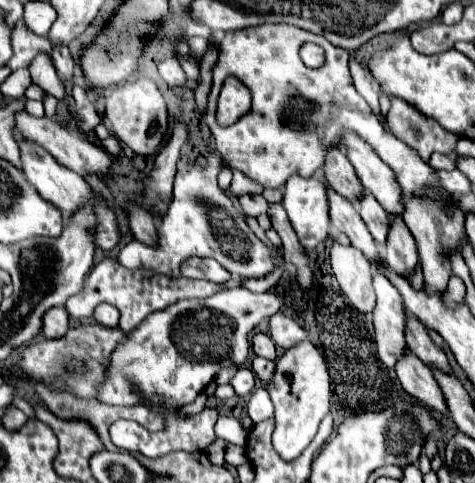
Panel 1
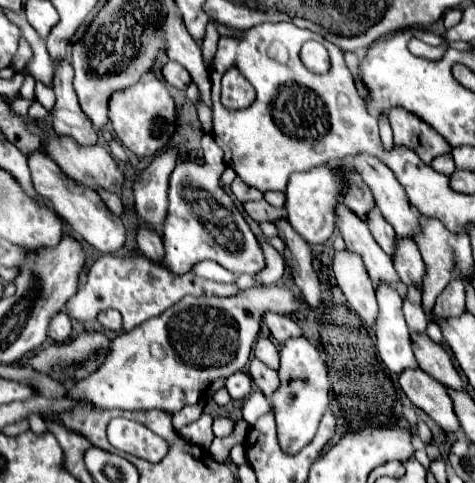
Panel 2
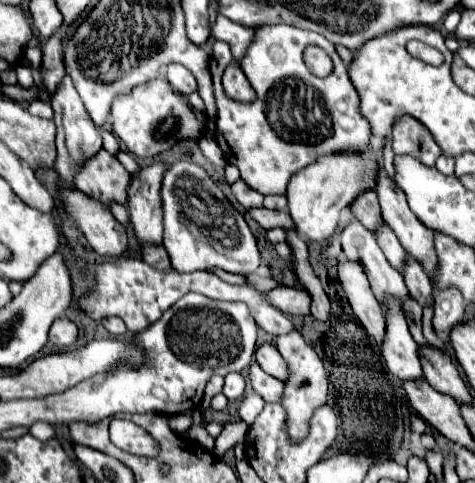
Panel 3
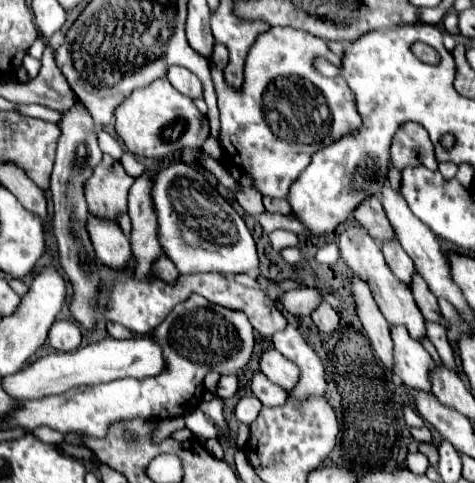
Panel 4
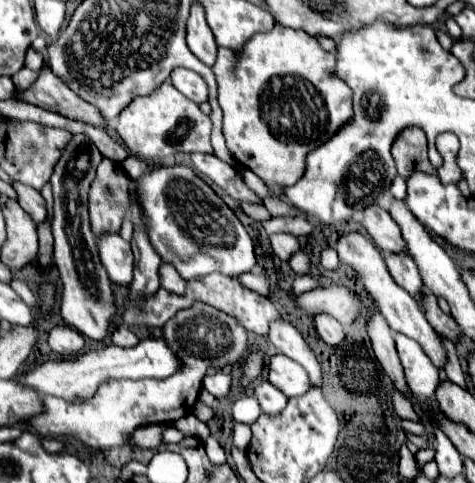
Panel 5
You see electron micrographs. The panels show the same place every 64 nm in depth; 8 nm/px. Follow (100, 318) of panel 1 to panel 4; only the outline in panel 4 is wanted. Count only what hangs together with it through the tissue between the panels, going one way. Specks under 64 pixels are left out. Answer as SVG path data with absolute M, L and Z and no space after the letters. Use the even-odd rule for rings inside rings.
M106 322L106 330L112 338L118 338L118 340L124 340L124 338L132 338L132 332L128 328L124 328L122 324L116 324L116 322Z

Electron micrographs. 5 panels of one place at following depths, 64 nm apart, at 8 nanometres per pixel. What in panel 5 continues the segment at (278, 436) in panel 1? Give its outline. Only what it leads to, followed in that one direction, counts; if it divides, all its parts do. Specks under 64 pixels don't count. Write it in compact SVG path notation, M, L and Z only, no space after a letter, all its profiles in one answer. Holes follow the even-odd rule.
M278 320L276 324L272 324L268 338L270 338L270 342L276 346L276 350L280 354L292 358L294 362L298 362L308 372L312 388L320 388L322 386L320 362L316 360L316 356L310 350L310 346L304 342L302 334L290 322Z

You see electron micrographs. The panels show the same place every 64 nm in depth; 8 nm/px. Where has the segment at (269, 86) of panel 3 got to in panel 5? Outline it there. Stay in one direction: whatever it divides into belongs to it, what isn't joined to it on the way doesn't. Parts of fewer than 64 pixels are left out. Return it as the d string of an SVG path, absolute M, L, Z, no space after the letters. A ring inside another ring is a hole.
M276 24L270 32L256 34L248 40L238 56L228 48L218 48L212 72L218 82L218 102L224 112L226 146L234 160L260 176L266 188L276 196L282 196L284 188L296 184L300 174L304 174L306 156L354 118L352 90L346 82L332 74L334 64L336 56L326 52L314 36L280 24Z

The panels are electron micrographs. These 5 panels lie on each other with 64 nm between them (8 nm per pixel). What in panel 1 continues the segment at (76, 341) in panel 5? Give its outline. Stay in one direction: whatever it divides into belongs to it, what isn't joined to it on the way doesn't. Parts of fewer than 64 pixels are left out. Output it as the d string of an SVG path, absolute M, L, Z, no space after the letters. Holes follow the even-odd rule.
M50 308L42 318L42 336L60 338L68 330L68 312L64 308Z

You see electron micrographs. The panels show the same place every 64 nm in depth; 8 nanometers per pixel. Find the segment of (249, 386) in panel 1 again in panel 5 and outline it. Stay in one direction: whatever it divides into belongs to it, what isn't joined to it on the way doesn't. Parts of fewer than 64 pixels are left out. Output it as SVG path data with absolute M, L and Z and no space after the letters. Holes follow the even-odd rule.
M218 372L216 376L204 376L204 388L214 396L228 396L232 386L232 376Z

